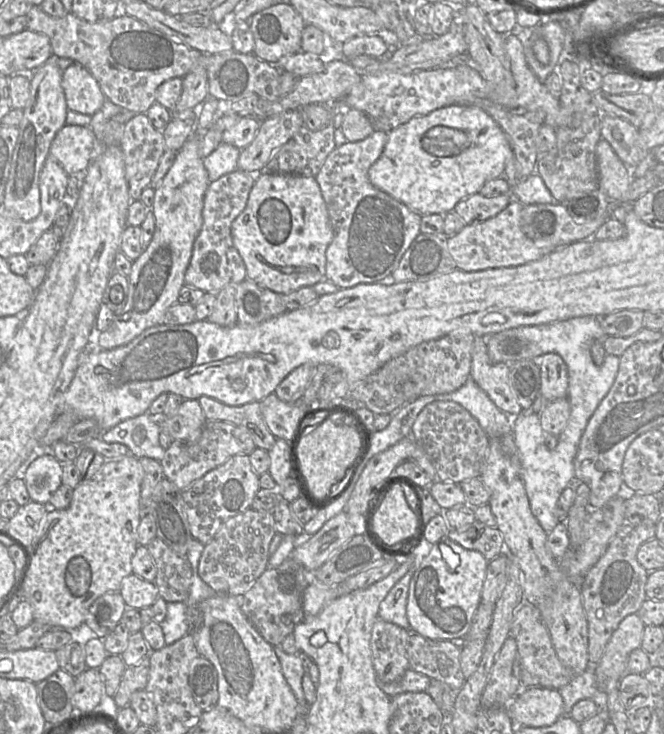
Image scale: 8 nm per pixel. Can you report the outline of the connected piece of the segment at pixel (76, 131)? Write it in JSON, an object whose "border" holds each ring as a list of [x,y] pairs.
{"border":[[[65,125],[50,146],[50,155],[68,175],[86,170],[97,157],[98,140],[88,126]]]}

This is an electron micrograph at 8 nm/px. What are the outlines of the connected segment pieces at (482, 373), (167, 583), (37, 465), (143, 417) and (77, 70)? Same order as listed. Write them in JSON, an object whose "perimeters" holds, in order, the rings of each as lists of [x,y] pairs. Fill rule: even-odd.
{"perimeters":[[[[484,336],[474,339],[470,377],[502,412],[511,417],[523,412],[510,387],[510,364],[491,362]]],[[[160,538],[147,546],[157,567],[154,583],[166,602],[186,602],[192,583],[192,568],[187,556],[180,556]]],[[[54,454],[38,457],[27,468],[24,481],[34,502],[49,505],[51,497],[62,485],[63,463]]],[[[147,412],[120,422],[103,432],[101,438],[108,443],[126,445],[137,458],[149,457],[161,461],[166,450],[160,444],[160,433],[161,427],[157,420]]],[[[79,63],[63,72],[62,88],[68,109],[78,113],[92,116],[106,99],[95,77]]]]}

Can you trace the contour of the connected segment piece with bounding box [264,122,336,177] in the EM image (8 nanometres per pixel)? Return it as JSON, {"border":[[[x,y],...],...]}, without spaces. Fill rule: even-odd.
{"border":[[[334,125],[320,131],[303,126],[270,158],[264,172],[316,177],[328,155],[336,148]]]}

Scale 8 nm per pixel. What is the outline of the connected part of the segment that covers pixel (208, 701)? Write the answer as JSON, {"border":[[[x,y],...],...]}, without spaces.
{"border":[[[203,656],[195,658],[189,666],[189,687],[195,702],[203,711],[216,706],[219,698],[217,672]]]}

